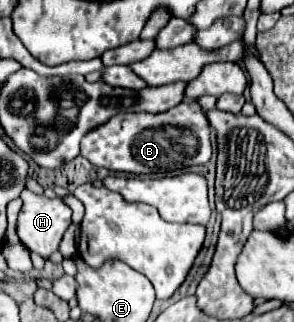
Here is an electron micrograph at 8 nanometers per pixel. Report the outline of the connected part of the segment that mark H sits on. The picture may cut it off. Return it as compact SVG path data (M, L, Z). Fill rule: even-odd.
M27 188L20 198L23 209L17 221L17 235L29 251L49 259L49 255L59 249L63 233L71 225L71 209L59 197L49 199L45 195L35 195Z

